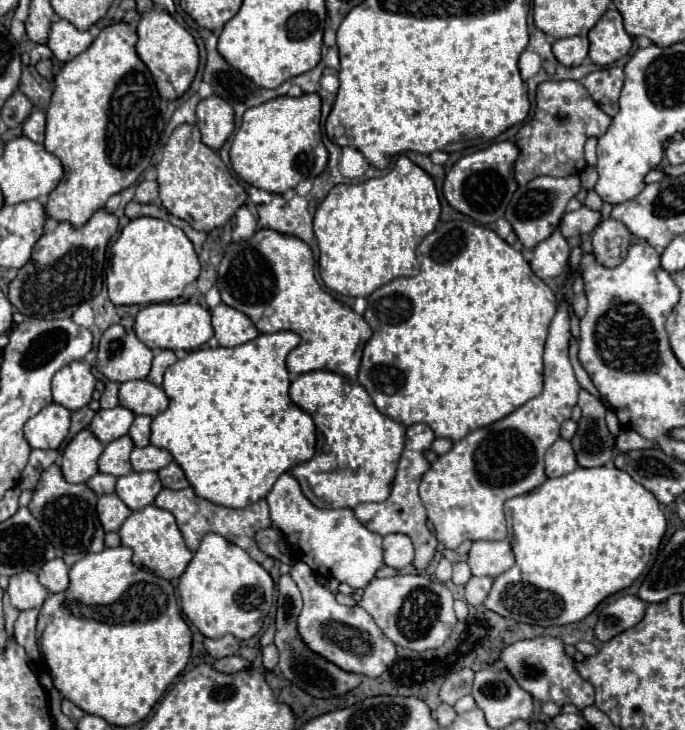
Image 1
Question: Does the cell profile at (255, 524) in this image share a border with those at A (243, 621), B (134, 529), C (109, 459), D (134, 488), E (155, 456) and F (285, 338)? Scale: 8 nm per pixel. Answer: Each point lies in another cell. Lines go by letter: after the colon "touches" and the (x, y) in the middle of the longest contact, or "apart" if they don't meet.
A: touches (229, 542)
B: touches (177, 526)
C: apart
D: touches (156, 494)
E: apart
F: touches (221, 504)

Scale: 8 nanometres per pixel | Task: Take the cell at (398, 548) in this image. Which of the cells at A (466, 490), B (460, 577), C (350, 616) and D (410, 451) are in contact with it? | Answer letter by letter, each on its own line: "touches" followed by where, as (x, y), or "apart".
A: apart
B: apart
C: apart
D: touches (409, 538)

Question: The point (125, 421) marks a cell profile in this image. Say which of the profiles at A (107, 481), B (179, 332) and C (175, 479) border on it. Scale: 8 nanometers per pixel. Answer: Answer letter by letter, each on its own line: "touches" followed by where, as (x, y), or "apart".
A: apart
B: apart
C: apart

